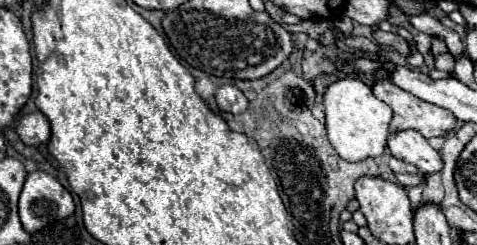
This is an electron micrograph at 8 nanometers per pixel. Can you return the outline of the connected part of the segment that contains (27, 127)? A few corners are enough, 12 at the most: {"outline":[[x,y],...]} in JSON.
{"outline":[[40,111],[20,117],[16,133],[26,145],[50,139],[50,123]]}

